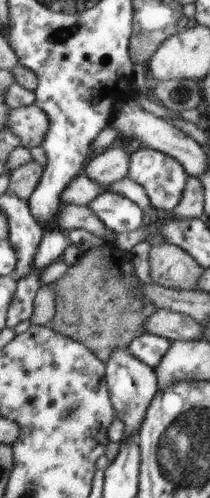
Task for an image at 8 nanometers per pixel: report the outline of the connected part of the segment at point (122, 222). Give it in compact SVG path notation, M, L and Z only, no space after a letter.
M114 191L100 193L88 203L88 207L114 234L136 231L142 225L142 209Z

